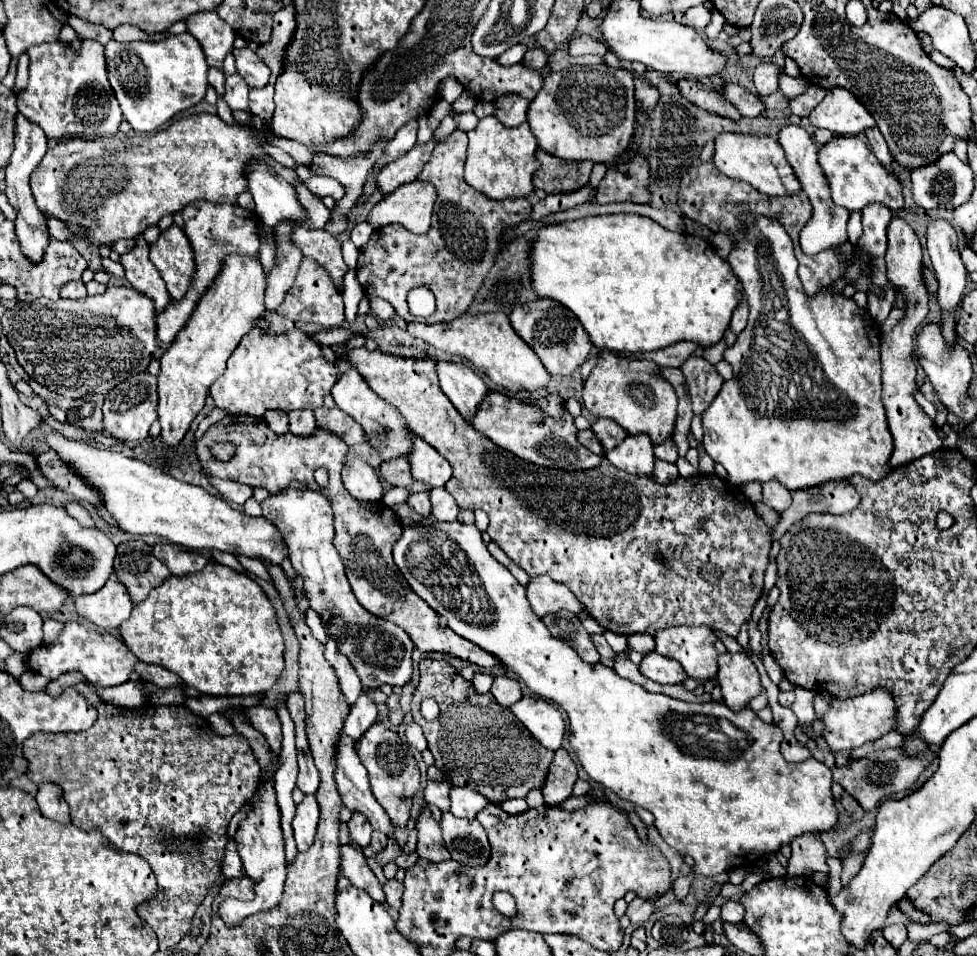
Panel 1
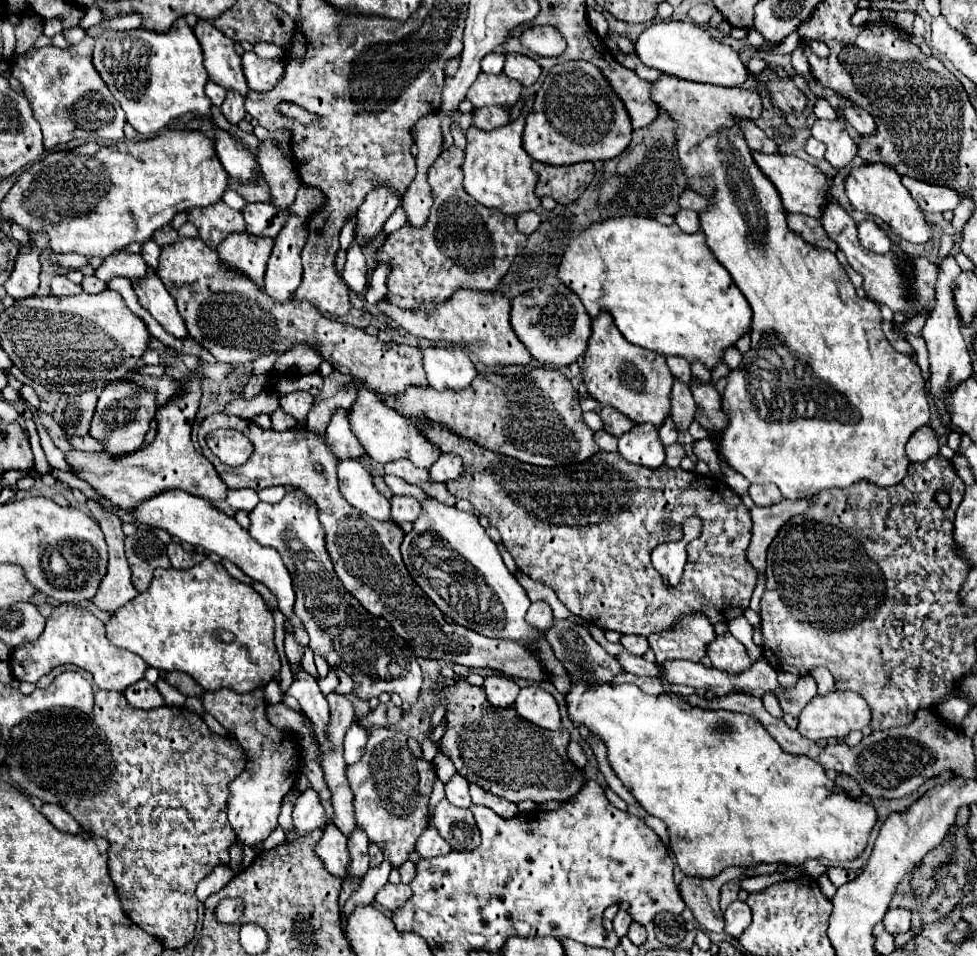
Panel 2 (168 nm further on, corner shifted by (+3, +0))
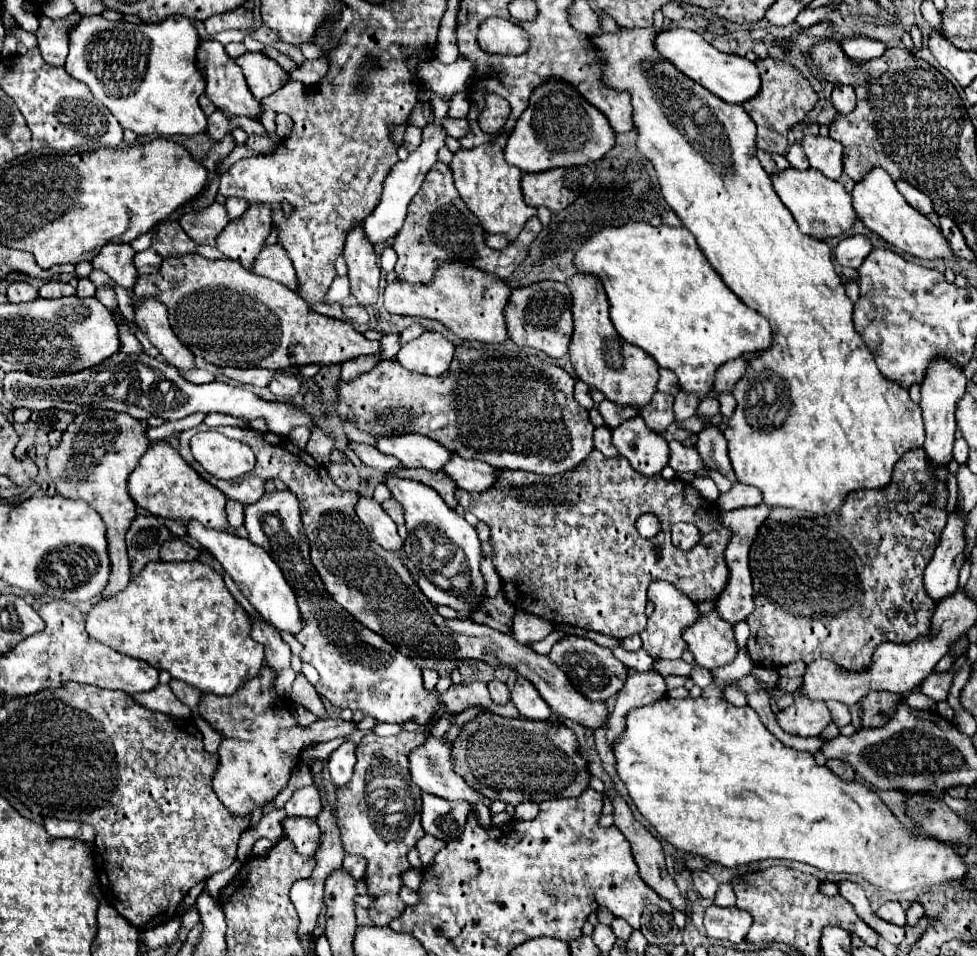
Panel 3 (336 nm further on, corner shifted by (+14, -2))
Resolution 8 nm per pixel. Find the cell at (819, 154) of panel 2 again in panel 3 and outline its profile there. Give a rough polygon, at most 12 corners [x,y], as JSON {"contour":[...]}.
{"contour":[[799,143],[789,147],[787,161],[793,169],[809,169]]}

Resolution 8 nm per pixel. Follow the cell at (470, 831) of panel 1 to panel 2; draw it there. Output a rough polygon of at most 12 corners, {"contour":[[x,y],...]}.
{"contour":[[442,799],[432,815],[452,851],[472,851],[480,831],[470,809]]}

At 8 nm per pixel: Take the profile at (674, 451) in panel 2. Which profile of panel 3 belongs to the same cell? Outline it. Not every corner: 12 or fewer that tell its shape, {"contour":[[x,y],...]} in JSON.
{"contour":[[671,441],[669,465],[697,473],[705,467],[695,447]]}

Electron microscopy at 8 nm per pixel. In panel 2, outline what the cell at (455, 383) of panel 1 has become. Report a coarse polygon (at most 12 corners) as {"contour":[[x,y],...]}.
{"contour":[[422,349],[434,389],[466,389],[478,375],[462,349]]}

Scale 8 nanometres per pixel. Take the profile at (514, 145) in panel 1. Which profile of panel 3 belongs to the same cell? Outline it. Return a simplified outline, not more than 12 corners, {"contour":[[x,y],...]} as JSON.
{"contour":[[497,143],[459,149],[455,187],[485,233],[517,239],[537,209]]}

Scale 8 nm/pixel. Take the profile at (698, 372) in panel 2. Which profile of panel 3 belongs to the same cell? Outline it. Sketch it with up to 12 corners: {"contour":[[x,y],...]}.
{"contour":[[657,391],[639,409],[641,419],[657,433],[673,423],[673,397]]}

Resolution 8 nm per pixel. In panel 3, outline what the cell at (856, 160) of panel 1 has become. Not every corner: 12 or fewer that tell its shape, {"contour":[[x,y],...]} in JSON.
{"contour":[[881,167],[855,185],[857,217],[919,259],[957,259]]}

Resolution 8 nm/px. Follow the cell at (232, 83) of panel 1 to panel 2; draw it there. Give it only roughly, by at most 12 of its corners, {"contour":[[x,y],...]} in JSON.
{"contour":[[226,93],[220,111],[230,123],[242,121],[244,97],[234,93]]}

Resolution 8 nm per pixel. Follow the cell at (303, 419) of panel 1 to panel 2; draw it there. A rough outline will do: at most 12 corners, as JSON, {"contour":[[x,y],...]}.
{"contour":[[306,391],[280,397],[280,407],[304,423],[314,397]]}

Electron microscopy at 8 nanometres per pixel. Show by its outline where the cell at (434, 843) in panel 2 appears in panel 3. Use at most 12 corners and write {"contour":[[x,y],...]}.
{"contour":[[433,835],[417,843],[423,867],[431,867],[437,851],[445,841],[433,839]]}

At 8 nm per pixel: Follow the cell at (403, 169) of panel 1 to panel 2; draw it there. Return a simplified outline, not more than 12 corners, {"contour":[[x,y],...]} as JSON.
{"contour":[[388,185],[360,205],[358,243],[370,241],[400,205]]}

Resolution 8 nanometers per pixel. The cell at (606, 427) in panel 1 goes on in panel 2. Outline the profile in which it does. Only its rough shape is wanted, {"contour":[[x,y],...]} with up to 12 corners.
{"contour":[[602,407],[604,431],[620,437],[632,421],[612,407]]}

